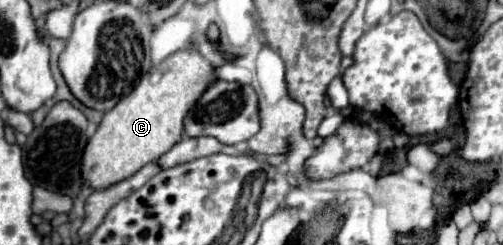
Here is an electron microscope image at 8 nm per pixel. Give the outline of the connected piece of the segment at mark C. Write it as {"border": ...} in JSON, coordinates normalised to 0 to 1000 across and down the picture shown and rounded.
{"border":[[[388,192],[352,208],[320,265],[304,273],[292,306],[280,314],[276,347],[252,396],[245,396],[221,453],[205,469],[189,551],[181,559],[181,576],[173,576],[173,608],[165,616],[165,739],[185,771],[213,771],[213,755],[229,755],[229,739],[245,739],[268,714],[284,673],[312,657],[360,567],[368,469],[392,420],[392,404],[419,331],[423,331],[423,273]]]}

